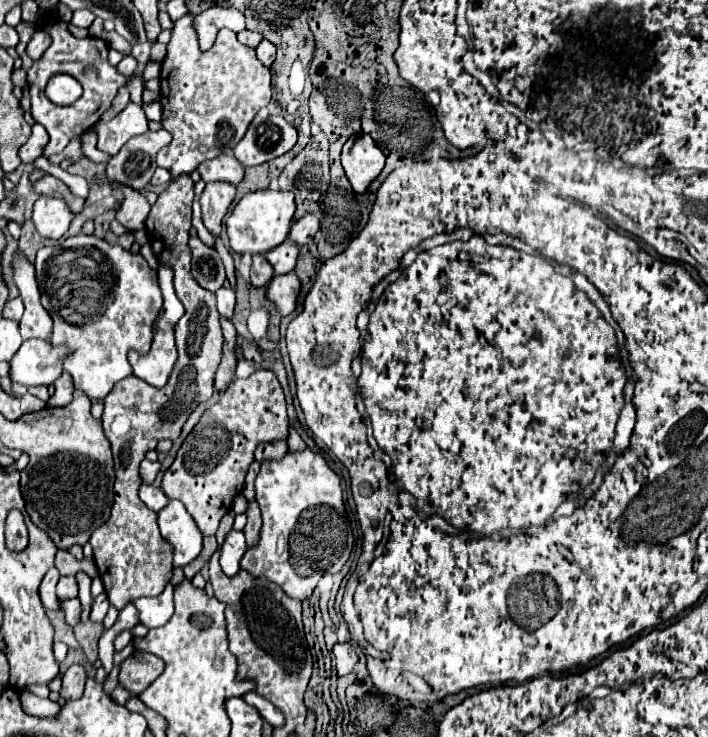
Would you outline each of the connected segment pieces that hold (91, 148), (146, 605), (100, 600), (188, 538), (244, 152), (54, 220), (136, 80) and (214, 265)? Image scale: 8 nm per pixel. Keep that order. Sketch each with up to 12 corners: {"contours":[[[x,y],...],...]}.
{"contours":[[[91,131],[81,135],[84,155],[95,163],[107,163],[111,156],[96,148]],[[174,587],[159,597],[134,599],[140,623],[148,629],[168,623],[174,613]],[[106,593],[92,601],[90,621],[103,622],[110,602]],[[180,501],[158,513],[164,541],[174,565],[198,557],[202,533]],[[258,113],[234,157],[260,165],[290,151],[296,129]],[[40,197],[32,221],[42,237],[60,239],[74,215],[56,197]],[[142,70],[128,78],[130,101],[142,104]],[[190,237],[192,275],[208,291],[218,291],[226,269],[218,253]]]}

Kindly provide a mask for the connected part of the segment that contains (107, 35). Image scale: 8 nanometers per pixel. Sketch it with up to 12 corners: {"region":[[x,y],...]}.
{"region":[[104,30],[102,39],[124,56],[132,46],[114,30]]}

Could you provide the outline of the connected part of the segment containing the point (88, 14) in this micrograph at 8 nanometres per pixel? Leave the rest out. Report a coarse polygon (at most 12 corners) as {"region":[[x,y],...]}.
{"region":[[88,9],[73,12],[71,24],[89,28],[96,16]]}

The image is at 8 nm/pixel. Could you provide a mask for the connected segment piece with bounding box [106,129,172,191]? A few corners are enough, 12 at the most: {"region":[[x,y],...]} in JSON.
{"region":[[166,129],[130,137],[108,161],[106,175],[144,189],[154,155],[170,143]]}

